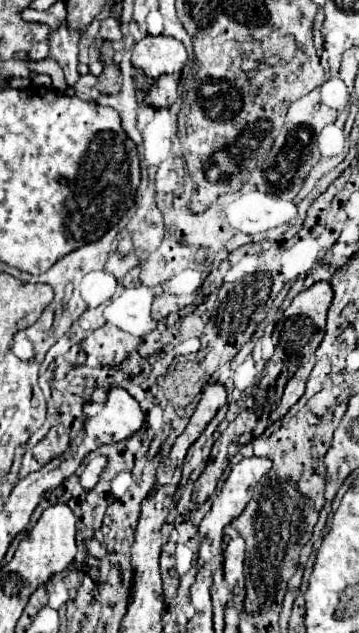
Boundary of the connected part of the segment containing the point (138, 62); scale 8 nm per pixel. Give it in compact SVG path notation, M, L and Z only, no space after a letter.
M147 35L133 45L133 65L151 79L163 73L179 73L187 63L187 51L181 41L165 35Z

